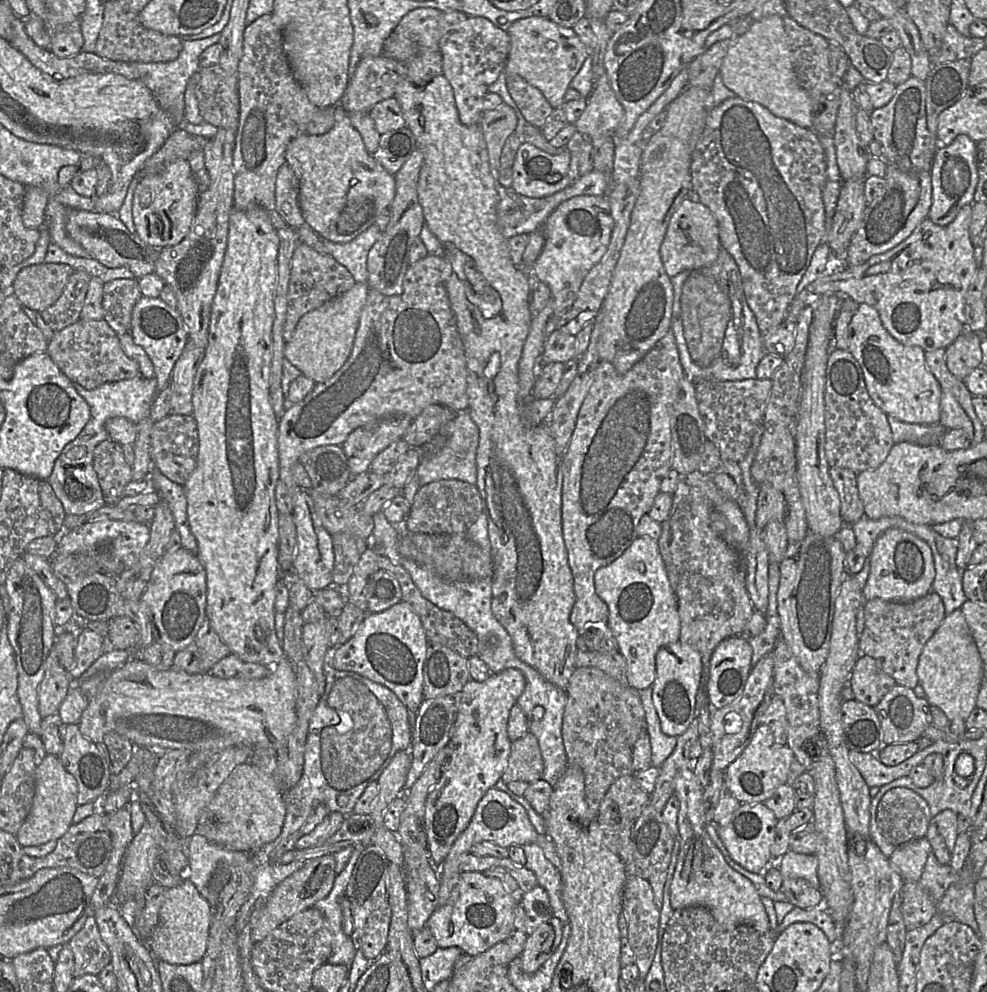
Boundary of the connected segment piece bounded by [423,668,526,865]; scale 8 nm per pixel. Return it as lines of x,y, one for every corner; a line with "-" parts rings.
510,668
481,682
471,680
453,696
456,715
445,746
446,759
439,780
429,790
423,816
428,849
437,865
444,862
454,842
465,831
486,792
495,787
508,792
508,786
501,782
514,742
508,737
508,718
525,685
524,674

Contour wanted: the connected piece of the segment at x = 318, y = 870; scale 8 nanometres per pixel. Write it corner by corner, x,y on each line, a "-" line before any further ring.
327,854
316,857
304,864
302,868
281,881
272,891
265,905
259,912
259,919
251,931
253,945
262,941
272,930
297,913
314,908
314,904
326,897
331,891
335,873
333,855

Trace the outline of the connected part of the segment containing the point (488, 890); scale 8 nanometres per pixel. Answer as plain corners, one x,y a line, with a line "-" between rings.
463,872
448,901
439,905
426,922
438,948
458,947
464,954
476,957
504,940
510,933
515,908
522,893
508,892
497,878
479,872

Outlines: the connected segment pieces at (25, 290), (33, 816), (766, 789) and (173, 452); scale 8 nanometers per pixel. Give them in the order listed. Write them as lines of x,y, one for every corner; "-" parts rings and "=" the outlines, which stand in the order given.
43,261
22,269
10,292
19,299
24,309
41,312
59,299
74,271
65,263
=
50,754
41,758
35,772
35,795
31,810
15,834
20,845
36,846
60,838
73,824
73,815
78,806
77,792
75,778
65,769
58,756
=
759,725
742,754
724,770
725,791
741,804
763,804
780,786
788,783
794,761
793,751
788,746
776,746
770,728
=
169,415
154,422
150,445
152,465
168,479
183,486
196,467
199,451
197,423
193,415

